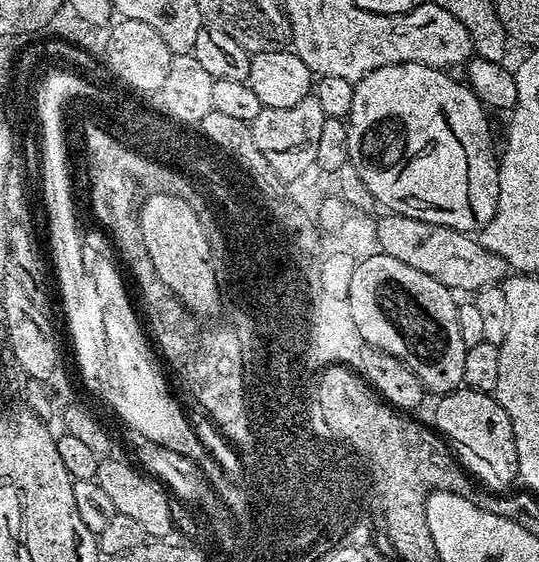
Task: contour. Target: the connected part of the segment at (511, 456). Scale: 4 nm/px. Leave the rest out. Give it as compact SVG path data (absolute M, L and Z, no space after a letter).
M459 388L450 391L448 394L441 395L437 402L438 407L434 410L432 426L453 447L452 453L454 457L487 490L509 491L513 487L510 485L519 481L516 436L512 432L512 420L508 420L508 412L504 412L504 408L498 403L498 399L493 394Z

